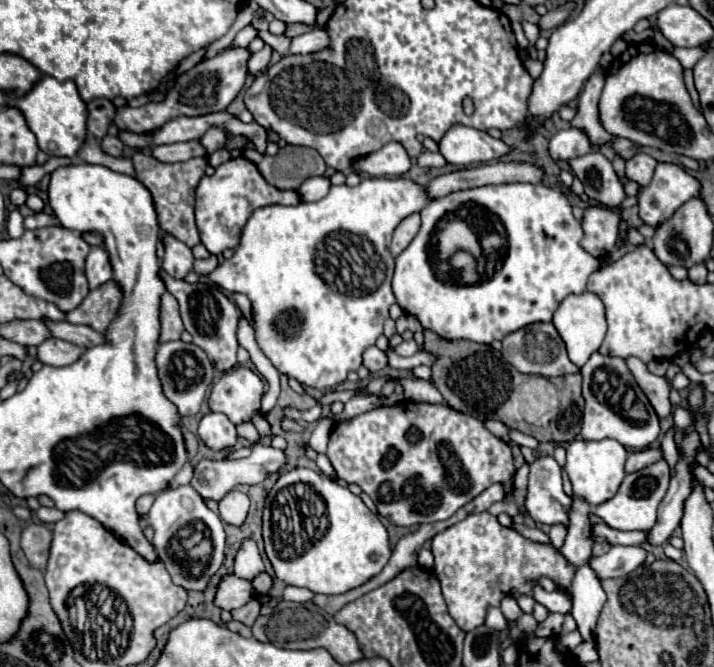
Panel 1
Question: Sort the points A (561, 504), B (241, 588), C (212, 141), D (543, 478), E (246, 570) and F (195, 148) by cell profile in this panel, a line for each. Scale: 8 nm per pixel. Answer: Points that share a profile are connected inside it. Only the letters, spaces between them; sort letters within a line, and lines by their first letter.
A D
B
C
E
F

